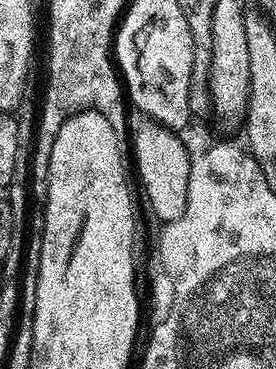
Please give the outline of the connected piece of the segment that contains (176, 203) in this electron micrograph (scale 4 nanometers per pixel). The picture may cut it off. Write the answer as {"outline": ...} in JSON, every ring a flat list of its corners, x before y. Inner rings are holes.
{"outline":[[152,120,142,121,142,126,131,134,133,158,137,161,137,174,145,189,145,198,153,209,153,214,162,223,174,222,183,216,187,204,187,184,189,183,189,164,191,153,180,142,178,135,167,126,160,126]]}

